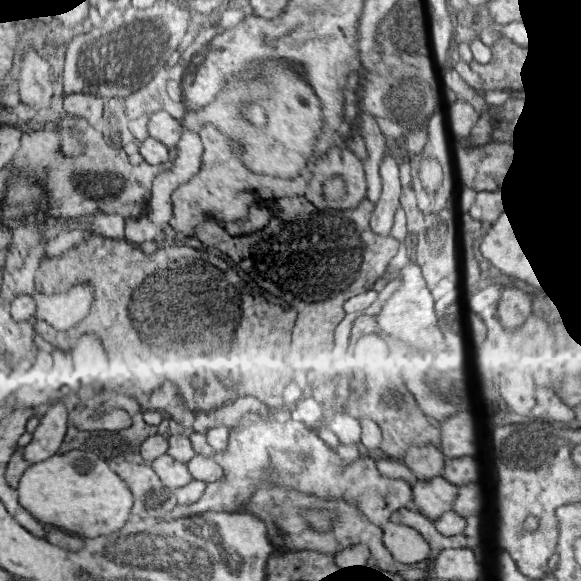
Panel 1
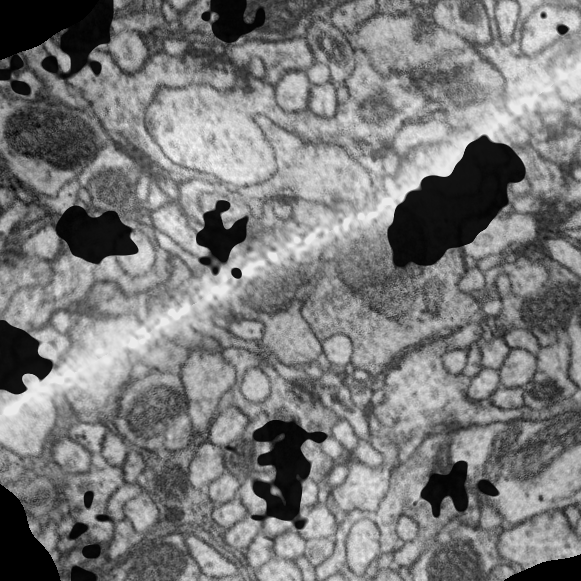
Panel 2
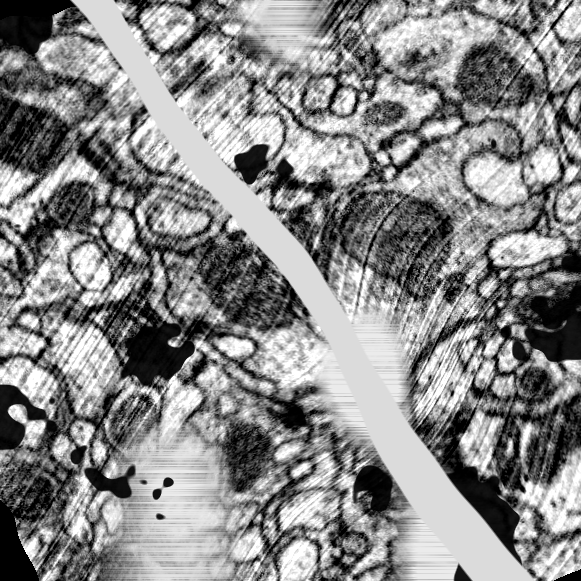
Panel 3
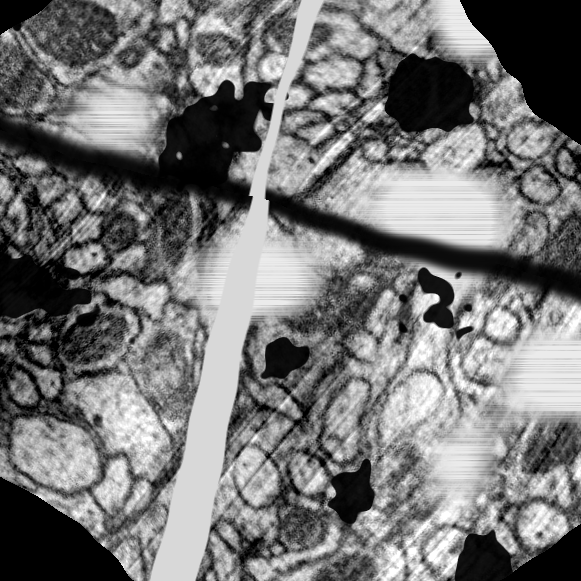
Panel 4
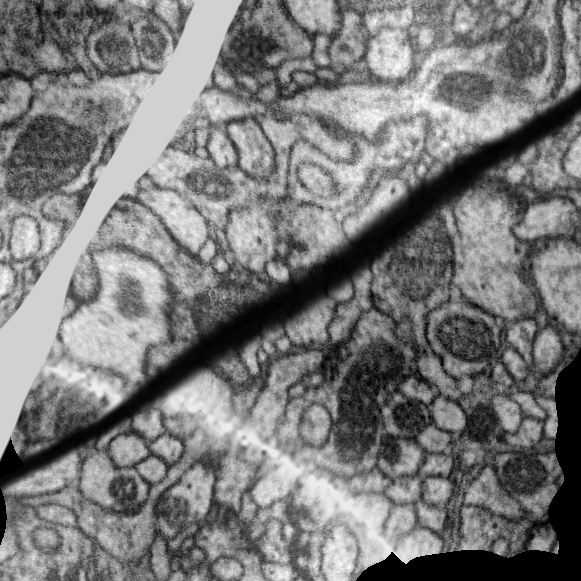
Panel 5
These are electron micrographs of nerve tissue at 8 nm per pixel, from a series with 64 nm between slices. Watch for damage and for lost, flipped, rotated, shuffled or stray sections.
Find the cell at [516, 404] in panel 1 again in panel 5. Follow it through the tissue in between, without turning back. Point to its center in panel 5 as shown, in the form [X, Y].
[509, 413]

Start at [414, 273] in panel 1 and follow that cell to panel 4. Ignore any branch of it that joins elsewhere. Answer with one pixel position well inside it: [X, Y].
[151, 296]

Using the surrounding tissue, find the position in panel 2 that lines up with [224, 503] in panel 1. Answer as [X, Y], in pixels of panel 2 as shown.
[478, 422]

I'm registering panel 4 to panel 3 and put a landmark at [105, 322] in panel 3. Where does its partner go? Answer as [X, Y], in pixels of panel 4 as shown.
[170, 418]

